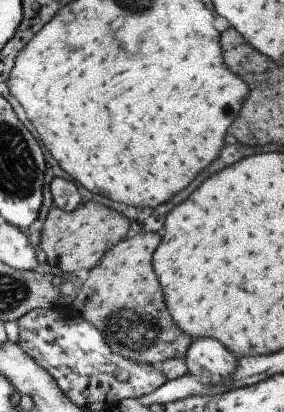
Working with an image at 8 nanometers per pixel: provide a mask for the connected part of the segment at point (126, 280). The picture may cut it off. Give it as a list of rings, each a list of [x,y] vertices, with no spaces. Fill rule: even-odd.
[[[155,232],[130,234],[125,237],[105,253],[103,260],[95,269],[89,271],[89,278],[78,285],[78,293],[71,300],[71,310],[96,326],[97,330],[104,334],[114,353],[119,353],[136,363],[153,365],[155,368],[161,368],[163,362],[169,358],[184,359],[193,341],[171,318],[164,292],[152,265],[153,253],[160,242],[161,237]]]

